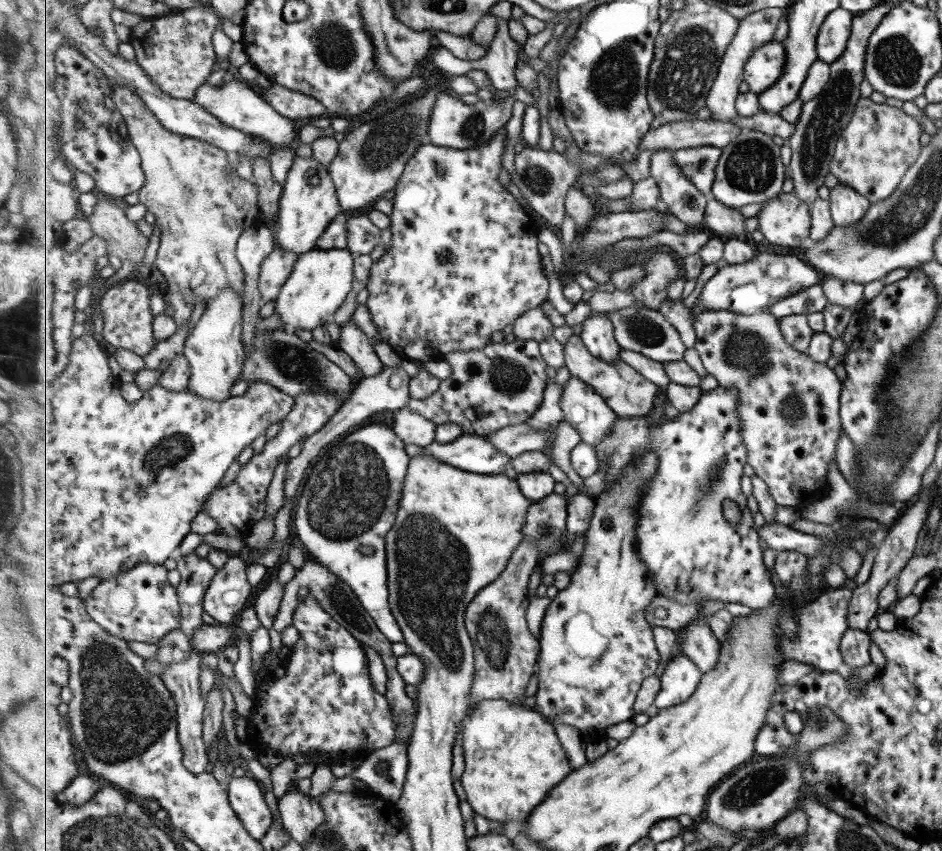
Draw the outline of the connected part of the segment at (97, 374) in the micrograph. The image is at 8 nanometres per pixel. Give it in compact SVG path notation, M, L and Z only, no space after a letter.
M82 327L77 331L74 339L74 350L70 354L70 366L61 372L56 383L53 396L40 396L38 399L28 399L27 397L11 396L12 402L8 402L9 416L1 424L3 429L9 432L9 442L17 461L21 464L21 494L23 494L23 512L17 516L17 524L9 532L3 551L15 563L21 574L27 578L33 587L41 590L72 590L81 581L89 577L100 580L113 579L123 572L127 572L143 562L151 562L155 565L165 565L171 558L171 554L182 546L182 542L187 535L191 534L193 520L199 512L203 511L203 506L210 499L219 487L219 482L223 480L225 472L231 468L231 464L237 461L241 452L255 442L255 438L263 436L269 426L283 422L287 415L294 410L296 398L290 394L283 393L271 383L263 381L253 383L247 388L243 395L234 396L229 400L219 402L202 398L189 390L175 392L157 383L150 392L143 394L141 399L127 402L119 394L120 380L111 374L109 368L109 356L103 352L99 342L93 338L90 329Z

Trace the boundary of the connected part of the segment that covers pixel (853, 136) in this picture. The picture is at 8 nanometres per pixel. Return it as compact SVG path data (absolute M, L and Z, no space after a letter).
M869 99L857 100L847 126L843 128L834 144L828 164L828 172L839 183L850 186L865 197L869 204L889 196L911 166L921 150L919 135L923 127L900 108L874 104Z

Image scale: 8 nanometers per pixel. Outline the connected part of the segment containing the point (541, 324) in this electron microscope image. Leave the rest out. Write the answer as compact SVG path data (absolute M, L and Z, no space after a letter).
M540 306L526 312L521 319L513 324L513 333L523 340L540 341L553 335L556 329L550 319L550 312L546 312Z

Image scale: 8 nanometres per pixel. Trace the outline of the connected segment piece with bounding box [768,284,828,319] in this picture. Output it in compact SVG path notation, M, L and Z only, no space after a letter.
M820 284L804 288L797 294L788 296L768 308L779 319L791 315L806 315L812 312L821 312L828 302L822 293Z

